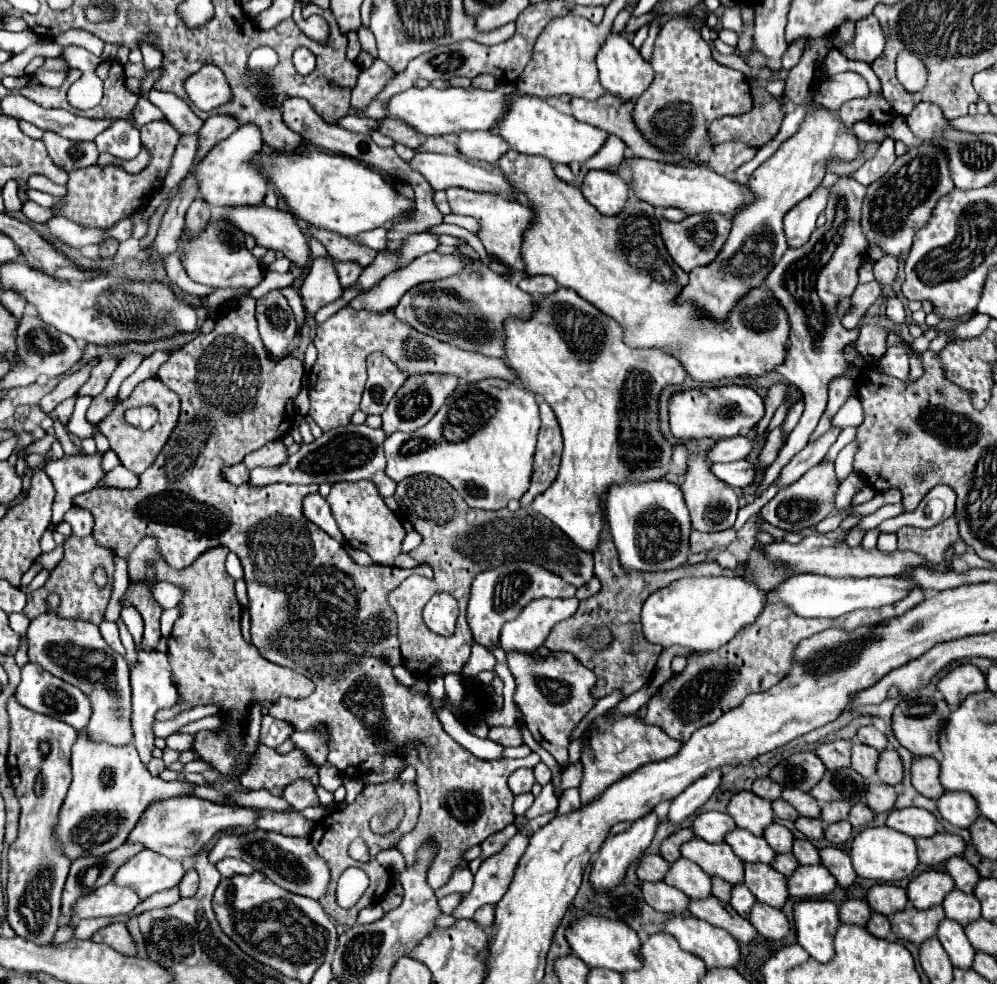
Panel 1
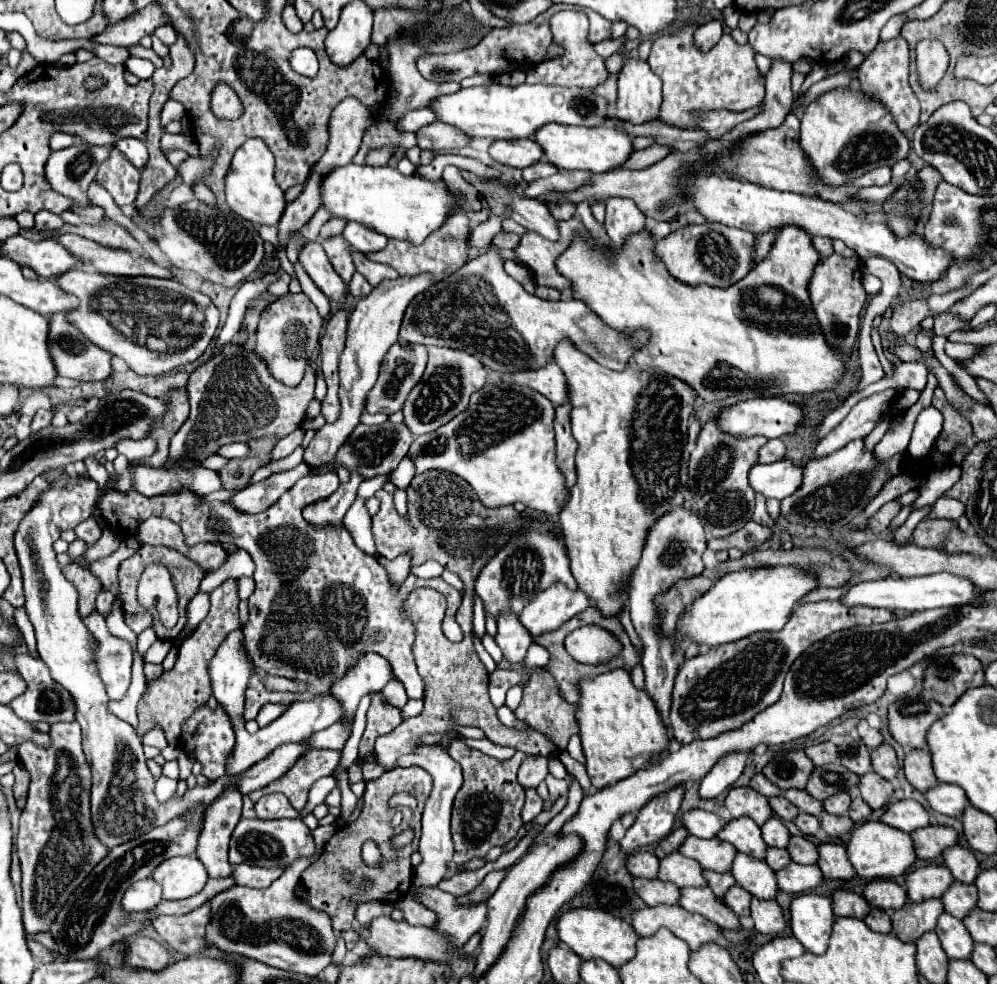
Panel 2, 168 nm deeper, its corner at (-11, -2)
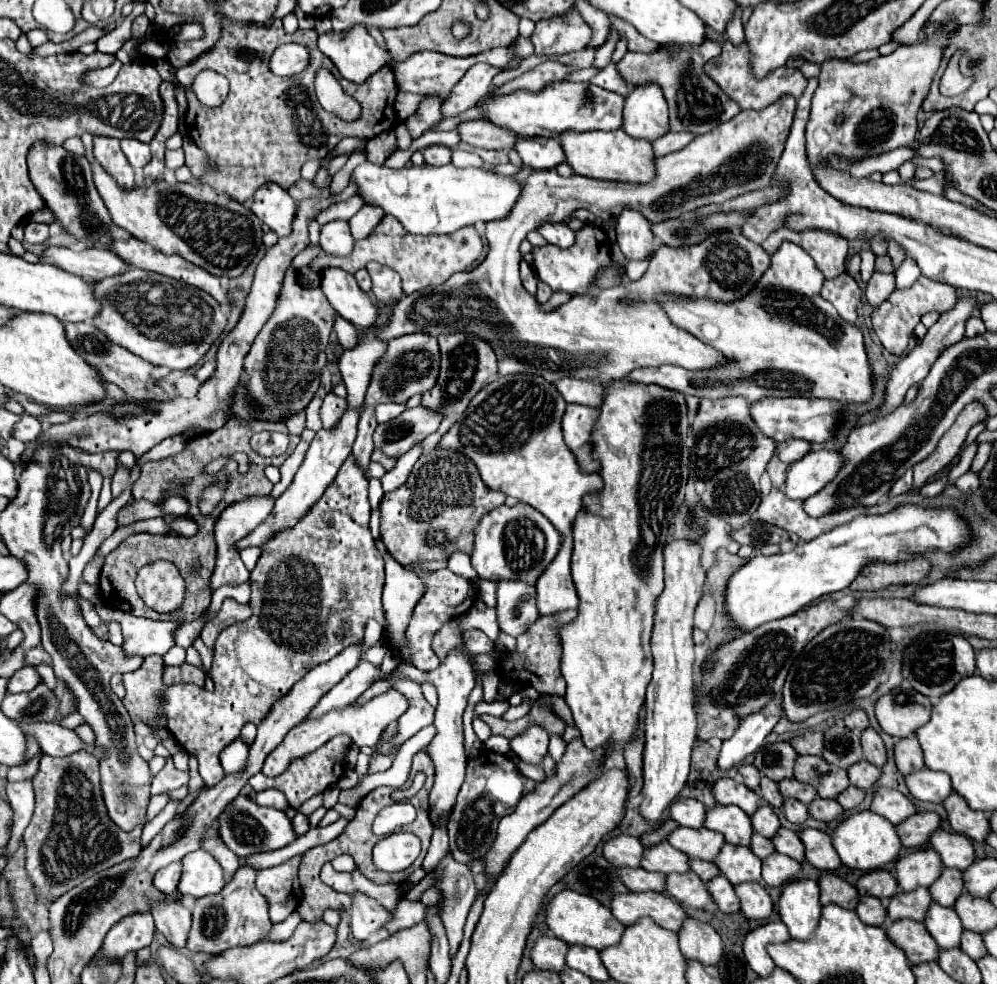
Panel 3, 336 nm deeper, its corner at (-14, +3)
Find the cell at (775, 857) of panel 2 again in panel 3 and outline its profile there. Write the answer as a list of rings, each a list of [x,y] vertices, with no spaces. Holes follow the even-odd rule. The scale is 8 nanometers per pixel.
[[[752,833],[752,839],[750,839],[750,851],[752,851],[756,857],[764,859],[764,857],[768,857],[770,853],[774,853],[774,847],[770,845],[770,839],[766,839],[766,837],[758,835],[758,833]]]

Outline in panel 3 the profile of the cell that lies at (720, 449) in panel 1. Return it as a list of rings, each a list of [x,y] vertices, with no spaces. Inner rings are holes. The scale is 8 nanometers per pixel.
[[[790,439],[790,441],[784,441],[782,443],[782,449],[780,449],[780,459],[788,465],[800,461],[804,455],[808,455],[812,451],[812,445],[808,441],[798,441],[798,439]]]

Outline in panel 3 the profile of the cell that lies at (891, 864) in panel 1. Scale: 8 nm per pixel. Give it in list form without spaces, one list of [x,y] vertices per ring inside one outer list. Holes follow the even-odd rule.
[[[868,809],[848,815],[832,831],[830,837],[832,837],[832,847],[836,849],[840,861],[846,867],[860,869],[860,871],[872,871],[872,869],[884,867],[886,863],[892,863],[898,857],[898,851],[902,847],[898,835],[896,835],[896,827],[890,825],[890,821],[886,821],[884,817],[880,817]]]

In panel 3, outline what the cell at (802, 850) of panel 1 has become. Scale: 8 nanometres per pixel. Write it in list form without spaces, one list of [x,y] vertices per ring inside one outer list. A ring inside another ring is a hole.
[[[778,829],[776,835],[770,839],[774,843],[774,849],[782,855],[788,855],[796,861],[804,859],[804,849],[802,849],[802,841],[798,841],[798,835],[790,829]]]

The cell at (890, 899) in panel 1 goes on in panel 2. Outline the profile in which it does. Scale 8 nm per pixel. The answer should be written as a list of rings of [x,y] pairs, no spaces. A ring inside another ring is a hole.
[[[873,880],[865,886],[865,898],[873,908],[899,910],[907,904],[907,892],[893,880]]]

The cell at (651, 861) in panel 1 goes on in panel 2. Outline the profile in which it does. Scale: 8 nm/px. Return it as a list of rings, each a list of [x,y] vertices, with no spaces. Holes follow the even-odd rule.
[[[635,852],[627,860],[627,870],[637,878],[647,878],[653,880],[659,874],[659,858],[651,852]]]

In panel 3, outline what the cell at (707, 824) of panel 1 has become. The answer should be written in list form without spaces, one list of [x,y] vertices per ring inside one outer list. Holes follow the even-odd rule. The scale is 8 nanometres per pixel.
[[[678,799],[670,805],[670,817],[682,827],[700,829],[702,819],[706,817],[706,807],[696,799]]]

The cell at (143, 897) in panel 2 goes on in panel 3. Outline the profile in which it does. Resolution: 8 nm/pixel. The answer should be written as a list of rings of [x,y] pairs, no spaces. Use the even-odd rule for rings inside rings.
[[[174,861],[154,875],[154,887],[162,893],[174,893],[182,875],[182,861]]]

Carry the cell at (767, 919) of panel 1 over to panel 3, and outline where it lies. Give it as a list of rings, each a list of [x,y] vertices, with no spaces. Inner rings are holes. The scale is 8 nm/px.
[[[740,883],[734,885],[734,891],[740,899],[740,911],[748,919],[768,919],[772,913],[772,899],[760,883]]]

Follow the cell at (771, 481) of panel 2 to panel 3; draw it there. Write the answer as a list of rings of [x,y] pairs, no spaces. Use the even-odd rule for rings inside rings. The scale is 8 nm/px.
[[[812,451],[786,473],[786,495],[794,499],[808,499],[824,489],[842,469],[844,459],[838,451]]]

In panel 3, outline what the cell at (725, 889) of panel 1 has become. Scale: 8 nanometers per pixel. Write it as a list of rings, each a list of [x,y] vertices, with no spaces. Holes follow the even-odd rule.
[[[690,859],[690,869],[702,879],[702,881],[710,881],[714,879],[718,873],[718,867],[710,861],[702,861],[702,859]]]

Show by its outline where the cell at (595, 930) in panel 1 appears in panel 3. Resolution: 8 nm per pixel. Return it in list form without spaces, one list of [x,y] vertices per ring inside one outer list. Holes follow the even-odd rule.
[[[570,889],[556,893],[548,901],[548,905],[546,905],[546,925],[564,943],[586,945],[586,947],[594,947],[598,951],[612,947],[612,945],[618,945],[622,931],[624,931],[624,925],[616,917],[612,917],[612,913],[604,905],[600,905],[592,897],[586,897],[582,893],[570,891]]]

